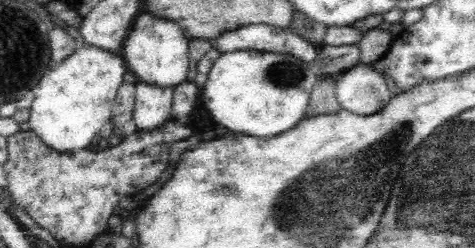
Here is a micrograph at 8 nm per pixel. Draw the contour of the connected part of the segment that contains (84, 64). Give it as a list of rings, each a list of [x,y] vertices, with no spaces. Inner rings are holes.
[[[86,43],[75,47],[67,58],[50,67],[32,89],[35,98],[28,110],[31,130],[40,136],[44,145],[58,152],[88,148],[111,117],[114,99],[127,70],[121,53]]]

